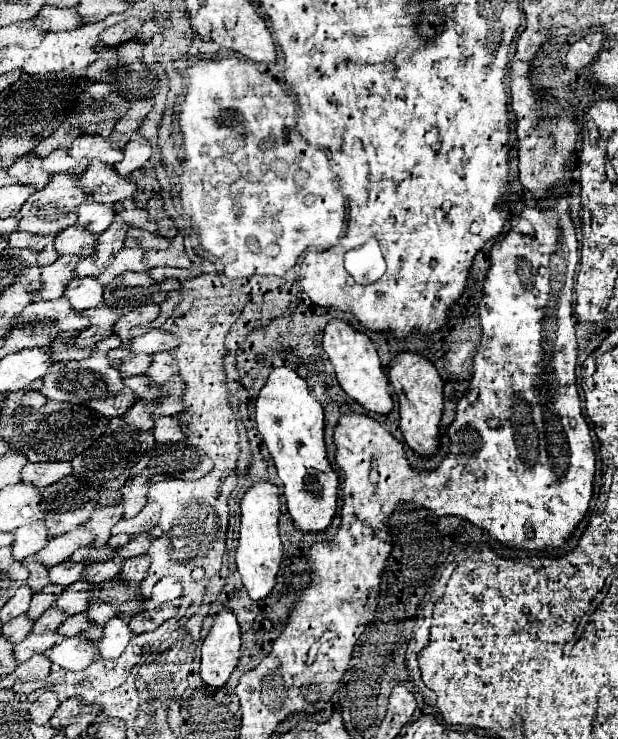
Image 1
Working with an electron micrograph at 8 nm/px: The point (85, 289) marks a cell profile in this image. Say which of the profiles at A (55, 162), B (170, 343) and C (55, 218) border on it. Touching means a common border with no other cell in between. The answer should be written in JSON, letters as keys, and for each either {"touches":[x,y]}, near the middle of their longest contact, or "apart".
{"A":"apart","B":"apart","C":"apart"}

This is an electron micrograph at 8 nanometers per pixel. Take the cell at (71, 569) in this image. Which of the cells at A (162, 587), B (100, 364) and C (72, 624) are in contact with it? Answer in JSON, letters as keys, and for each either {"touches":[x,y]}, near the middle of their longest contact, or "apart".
{"A":"apart","B":"apart","C":"apart"}

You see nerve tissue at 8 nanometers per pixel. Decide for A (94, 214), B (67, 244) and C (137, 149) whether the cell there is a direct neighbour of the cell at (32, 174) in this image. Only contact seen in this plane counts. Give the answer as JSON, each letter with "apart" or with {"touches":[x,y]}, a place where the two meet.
{"A":"apart","B":"apart","C":"apart"}

